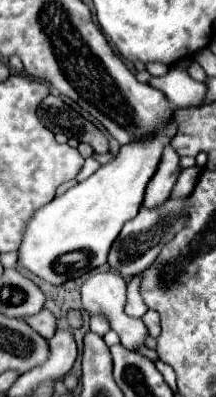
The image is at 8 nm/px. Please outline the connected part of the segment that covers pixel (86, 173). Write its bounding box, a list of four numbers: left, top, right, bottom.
[77,156,99,182]

